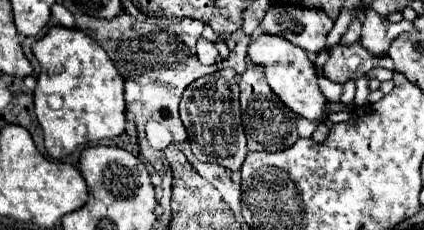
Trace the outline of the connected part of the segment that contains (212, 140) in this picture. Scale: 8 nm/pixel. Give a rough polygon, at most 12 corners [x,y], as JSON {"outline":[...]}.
{"outline":[[236,72],[192,82],[180,100],[192,152],[238,170],[248,154]]}

